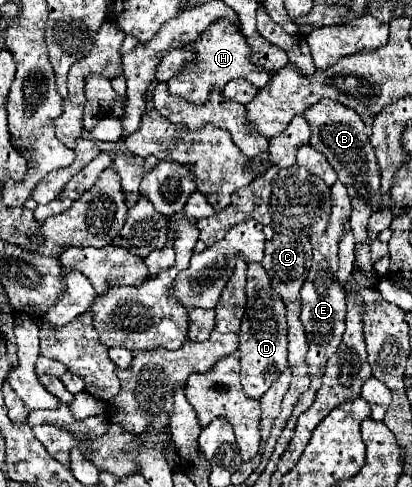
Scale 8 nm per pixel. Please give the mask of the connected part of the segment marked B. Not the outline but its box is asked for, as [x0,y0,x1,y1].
[303,99,389,261]

